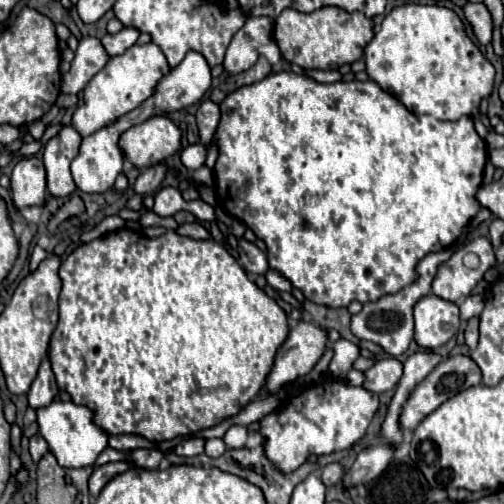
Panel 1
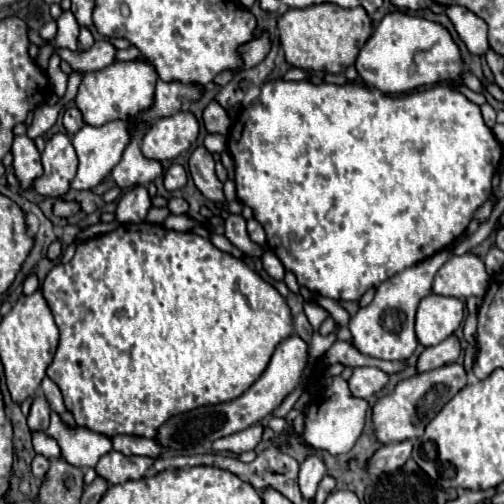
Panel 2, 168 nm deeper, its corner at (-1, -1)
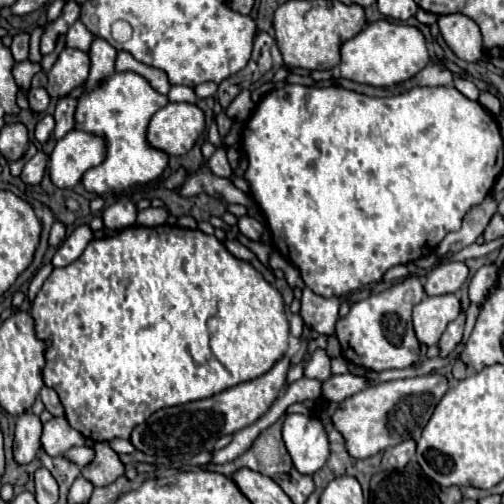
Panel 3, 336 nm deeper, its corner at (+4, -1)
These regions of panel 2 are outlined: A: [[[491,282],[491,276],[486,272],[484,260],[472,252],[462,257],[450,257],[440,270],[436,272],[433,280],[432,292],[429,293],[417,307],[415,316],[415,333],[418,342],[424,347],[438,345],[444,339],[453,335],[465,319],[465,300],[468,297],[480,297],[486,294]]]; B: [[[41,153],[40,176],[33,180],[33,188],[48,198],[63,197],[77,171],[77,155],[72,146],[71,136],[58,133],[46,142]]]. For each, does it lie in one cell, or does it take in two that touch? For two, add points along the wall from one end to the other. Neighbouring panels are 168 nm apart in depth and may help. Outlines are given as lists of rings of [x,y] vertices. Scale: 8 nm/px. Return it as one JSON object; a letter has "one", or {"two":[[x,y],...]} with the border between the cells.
{"A":{"two":[[432,292],[455,296],[464,300]]},"B":"one"}

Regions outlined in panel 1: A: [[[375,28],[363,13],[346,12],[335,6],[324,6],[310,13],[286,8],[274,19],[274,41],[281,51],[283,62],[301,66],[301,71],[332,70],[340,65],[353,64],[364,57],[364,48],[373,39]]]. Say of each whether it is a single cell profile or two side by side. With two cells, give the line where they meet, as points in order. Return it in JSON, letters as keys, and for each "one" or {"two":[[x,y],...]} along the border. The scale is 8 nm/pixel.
{"A":"one"}

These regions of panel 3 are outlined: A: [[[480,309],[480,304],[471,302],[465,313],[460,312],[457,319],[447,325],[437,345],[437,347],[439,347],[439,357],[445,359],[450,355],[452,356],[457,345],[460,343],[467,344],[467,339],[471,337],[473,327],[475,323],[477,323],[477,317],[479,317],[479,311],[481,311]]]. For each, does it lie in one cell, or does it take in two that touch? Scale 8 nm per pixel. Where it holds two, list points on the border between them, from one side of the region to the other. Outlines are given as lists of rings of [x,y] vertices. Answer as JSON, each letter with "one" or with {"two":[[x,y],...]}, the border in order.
{"A":{"two":[[464,313],[463,328],[461,342]]}}

